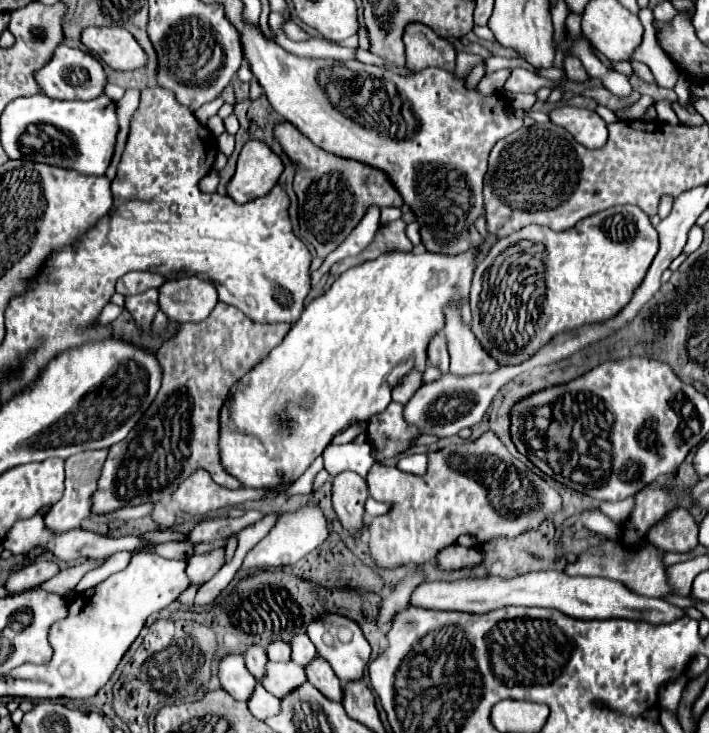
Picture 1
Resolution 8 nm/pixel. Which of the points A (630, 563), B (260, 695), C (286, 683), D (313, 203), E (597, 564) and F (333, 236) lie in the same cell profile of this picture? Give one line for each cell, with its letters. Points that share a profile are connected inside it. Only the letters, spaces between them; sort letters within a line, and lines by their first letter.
A E
B
C
D F

